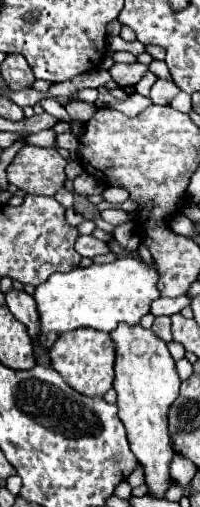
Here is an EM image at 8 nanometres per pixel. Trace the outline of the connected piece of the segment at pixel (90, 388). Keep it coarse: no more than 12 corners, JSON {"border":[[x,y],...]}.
{"border":[[92,328],[61,334],[51,368],[85,396],[113,386],[115,344]]}

